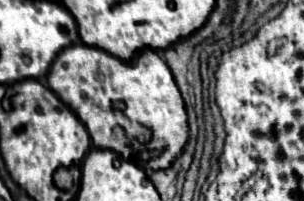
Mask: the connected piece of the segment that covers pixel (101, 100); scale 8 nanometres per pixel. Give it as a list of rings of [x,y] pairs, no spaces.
[[[83,43],[67,45],[67,49],[63,49],[63,53],[59,53],[59,57],[55,57],[55,61],[51,63],[51,69],[47,71],[47,85],[65,105],[69,105],[69,109],[79,117],[79,121],[83,121],[95,147],[113,149],[119,153],[121,151],[119,141],[113,137],[113,127],[117,127],[117,125],[123,127],[127,131],[127,135],[135,137],[135,139],[139,139],[139,135],[143,135],[145,129],[151,131],[149,139],[143,141],[143,145],[137,145],[135,151],[159,149],[159,165],[155,165],[155,169],[169,167],[169,163],[177,155],[181,155],[181,151],[185,147],[185,141],[187,141],[185,103],[181,99],[181,93],[177,89],[177,83],[169,71],[167,63],[153,49],[143,49],[131,61],[121,61],[103,49],[95,49],[95,47],[89,47]]]

